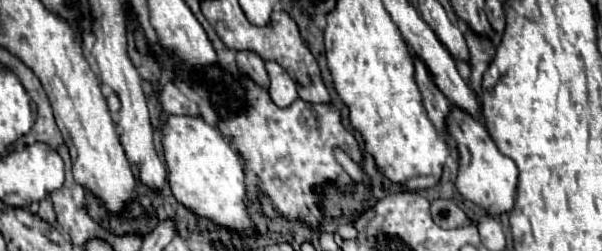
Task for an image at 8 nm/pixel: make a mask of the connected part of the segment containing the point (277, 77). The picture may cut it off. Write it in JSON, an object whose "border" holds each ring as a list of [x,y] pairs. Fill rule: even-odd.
{"border":[[[265,62],[265,68],[267,68],[269,80],[271,80],[271,86],[268,88],[271,100],[279,108],[285,108],[291,102],[295,102],[297,100],[297,86],[291,80],[291,76],[277,62]]]}

